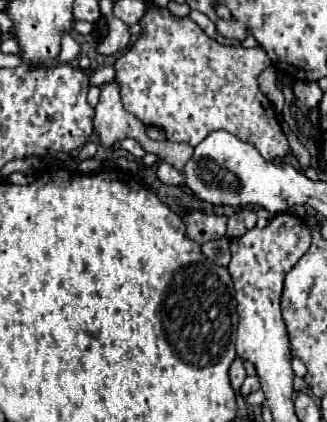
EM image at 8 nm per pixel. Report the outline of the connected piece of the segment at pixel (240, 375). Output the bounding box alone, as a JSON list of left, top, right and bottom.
[230,358,246,392]

